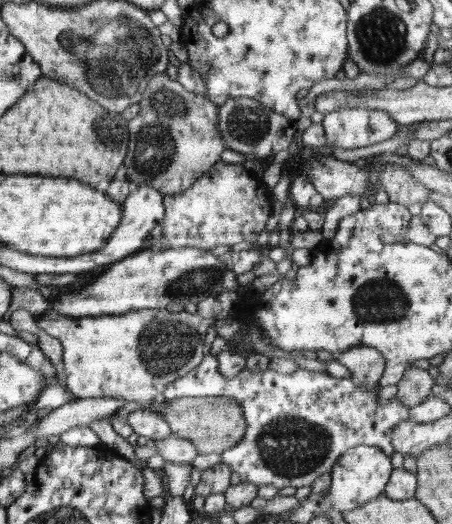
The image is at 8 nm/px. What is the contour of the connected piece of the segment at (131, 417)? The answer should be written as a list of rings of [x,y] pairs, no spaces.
[[[148,409],[132,412],[128,415],[126,421],[132,427],[133,432],[136,432],[145,443],[164,440],[164,438],[168,438],[170,434],[173,434],[170,425],[162,416]]]

